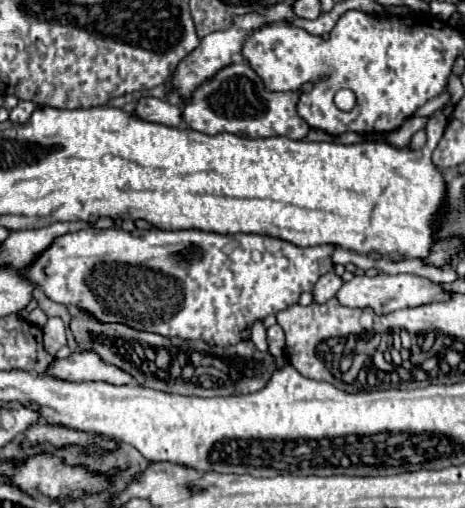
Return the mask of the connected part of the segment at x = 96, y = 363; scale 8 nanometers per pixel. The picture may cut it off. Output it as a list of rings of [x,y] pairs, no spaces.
[[[71,353],[67,359],[53,359],[45,375],[63,381],[107,381],[115,385],[131,383],[131,375],[103,363],[97,353]]]

